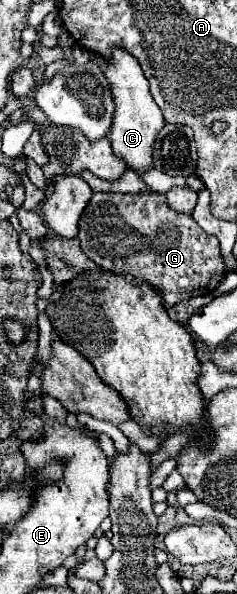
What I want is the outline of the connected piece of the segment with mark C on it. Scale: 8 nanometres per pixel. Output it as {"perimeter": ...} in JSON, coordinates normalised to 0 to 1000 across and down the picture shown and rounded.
{"perimeter":[[[481,84],[481,98],[447,101],[447,98],[414,98],[405,91],[388,91],[397,101],[414,101],[430,121],[447,125],[473,152],[481,152],[481,172],[489,172],[489,189],[481,189],[481,202],[473,202],[473,215],[456,222],[456,236],[473,242],[473,253],[498,266],[515,266],[532,273],[532,279],[565,290],[633,290],[650,279],[650,239],[667,222],[692,212],[692,199],[684,189],[667,182],[667,175],[650,172],[633,152],[624,152],[624,135],[599,125],[599,114],[582,108],[574,98],[557,98],[532,84]]]}

